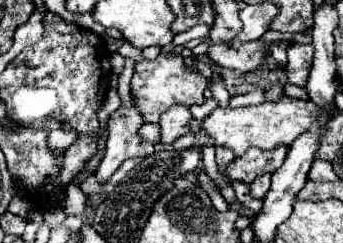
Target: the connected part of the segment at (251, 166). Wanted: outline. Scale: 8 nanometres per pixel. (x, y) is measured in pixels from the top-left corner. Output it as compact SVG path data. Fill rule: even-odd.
M256 146L248 148L242 156L234 158L234 162L228 166L228 176L230 180L242 180L242 182L252 182L256 176L274 172L282 166L284 158L288 154L288 146L276 146L274 150L260 150Z

